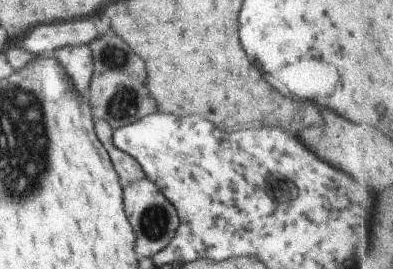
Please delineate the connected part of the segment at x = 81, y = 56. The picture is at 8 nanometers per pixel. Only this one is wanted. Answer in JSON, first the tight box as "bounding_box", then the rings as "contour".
{"bounding_box":[54,45,94,95],"contour":[[[88,45],[79,47],[62,47],[54,51],[55,59],[63,65],[67,75],[73,81],[73,87],[79,95],[85,95],[94,70],[93,58]]]}

